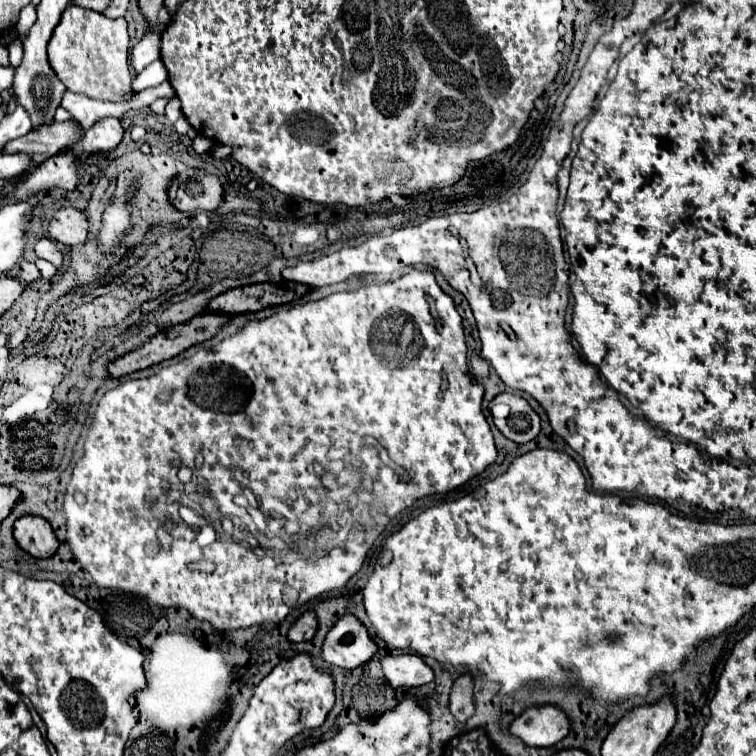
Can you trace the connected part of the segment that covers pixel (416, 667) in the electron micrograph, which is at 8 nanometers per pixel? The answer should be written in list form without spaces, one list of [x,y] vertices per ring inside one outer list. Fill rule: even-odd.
[[[387,654],[381,658],[381,666],[393,688],[423,686],[433,680],[433,670],[415,654]]]

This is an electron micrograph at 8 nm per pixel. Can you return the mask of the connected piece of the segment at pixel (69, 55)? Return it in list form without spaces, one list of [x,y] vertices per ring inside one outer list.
[[[67,6],[61,14],[61,22],[55,26],[49,40],[49,64],[67,90],[85,94],[97,100],[121,102],[131,88],[131,74],[127,68],[127,22],[125,18],[111,20],[99,12],[91,12],[79,6]]]

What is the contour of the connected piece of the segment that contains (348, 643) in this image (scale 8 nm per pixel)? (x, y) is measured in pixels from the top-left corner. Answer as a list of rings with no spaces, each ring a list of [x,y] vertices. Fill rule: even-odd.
[[[351,614],[337,620],[323,644],[323,660],[345,670],[353,670],[369,662],[375,652],[377,644],[371,640],[367,628]]]

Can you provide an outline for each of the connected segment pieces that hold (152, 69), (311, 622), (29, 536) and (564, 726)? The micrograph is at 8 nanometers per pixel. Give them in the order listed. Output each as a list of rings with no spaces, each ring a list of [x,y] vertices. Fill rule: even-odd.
[[[159,59],[149,64],[132,81],[132,88],[135,93],[148,87],[158,86],[168,79],[168,72],[163,62]]]
[[[305,612],[289,630],[289,640],[291,642],[305,642],[311,640],[317,632],[317,616],[315,612]]]
[[[23,516],[15,522],[15,540],[17,544],[31,556],[35,558],[51,558],[59,542],[55,538],[53,528],[49,526],[47,520],[39,516]]]
[[[555,704],[527,708],[513,724],[511,734],[527,742],[527,746],[551,746],[563,740],[571,730],[571,720]]]

